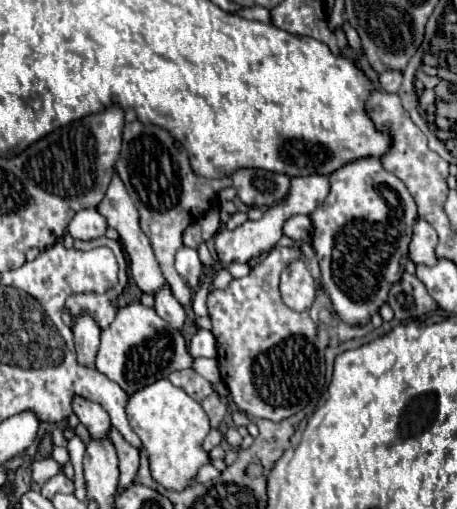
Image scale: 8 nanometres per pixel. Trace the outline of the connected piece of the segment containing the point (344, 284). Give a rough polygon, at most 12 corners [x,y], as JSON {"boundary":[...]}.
{"boundary":[[374,156],[310,214],[336,314],[366,324],[404,272],[416,204]]}

